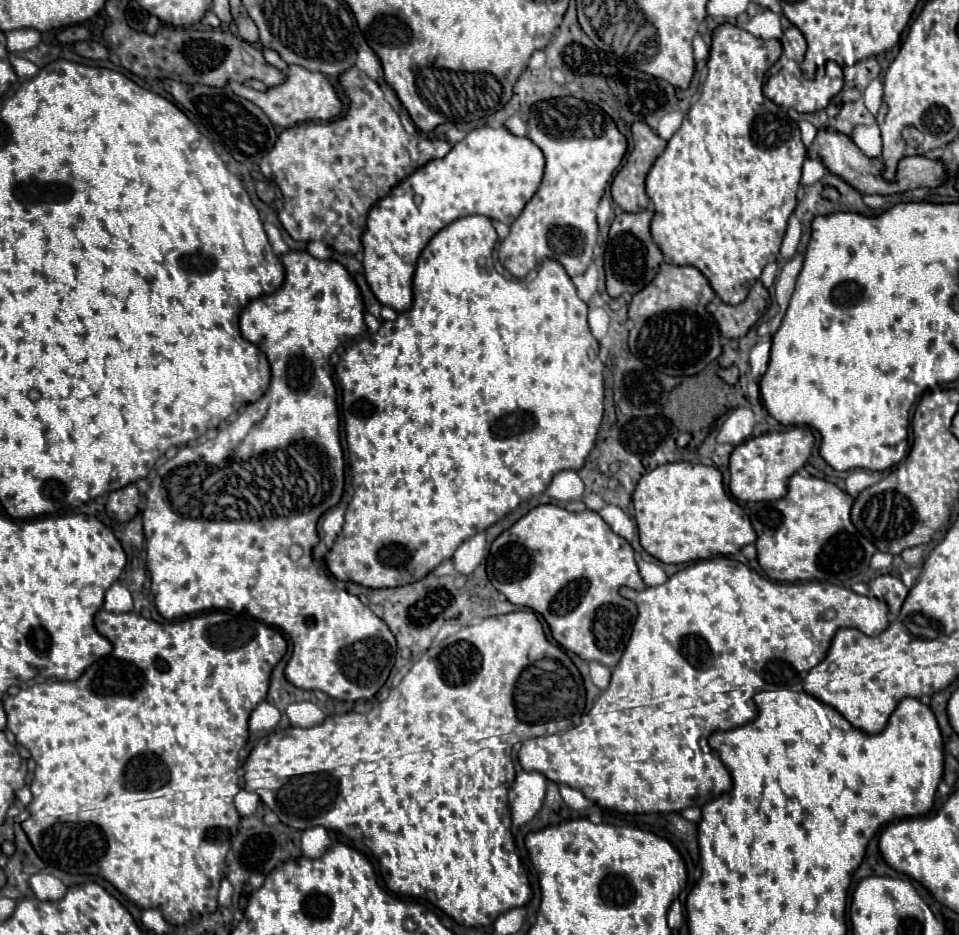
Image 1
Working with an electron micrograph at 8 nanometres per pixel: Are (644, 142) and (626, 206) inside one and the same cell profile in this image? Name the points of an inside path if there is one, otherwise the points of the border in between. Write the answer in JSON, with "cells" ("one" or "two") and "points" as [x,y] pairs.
{"cells":"one","points":[[619,198]]}

